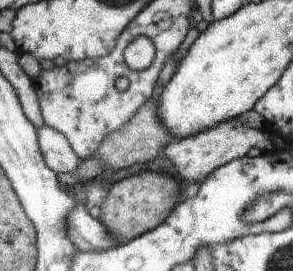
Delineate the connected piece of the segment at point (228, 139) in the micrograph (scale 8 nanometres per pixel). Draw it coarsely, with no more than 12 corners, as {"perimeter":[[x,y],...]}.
{"perimeter":[[227,121],[162,150],[178,181],[202,183],[251,148],[272,153],[267,131]]}

